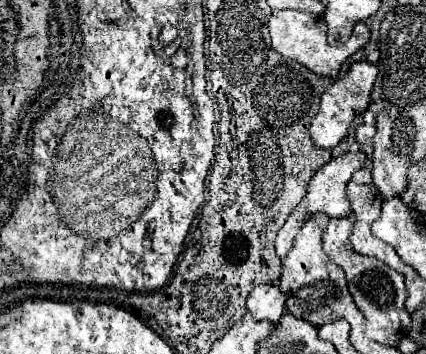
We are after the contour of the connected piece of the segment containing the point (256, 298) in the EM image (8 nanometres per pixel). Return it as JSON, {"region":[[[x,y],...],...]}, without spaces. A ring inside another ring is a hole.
{"region":[[[268,283],[254,287],[252,293],[248,295],[248,311],[252,313],[252,317],[258,321],[268,319],[274,325],[284,313],[284,303],[286,303],[286,295],[278,287]]]}

